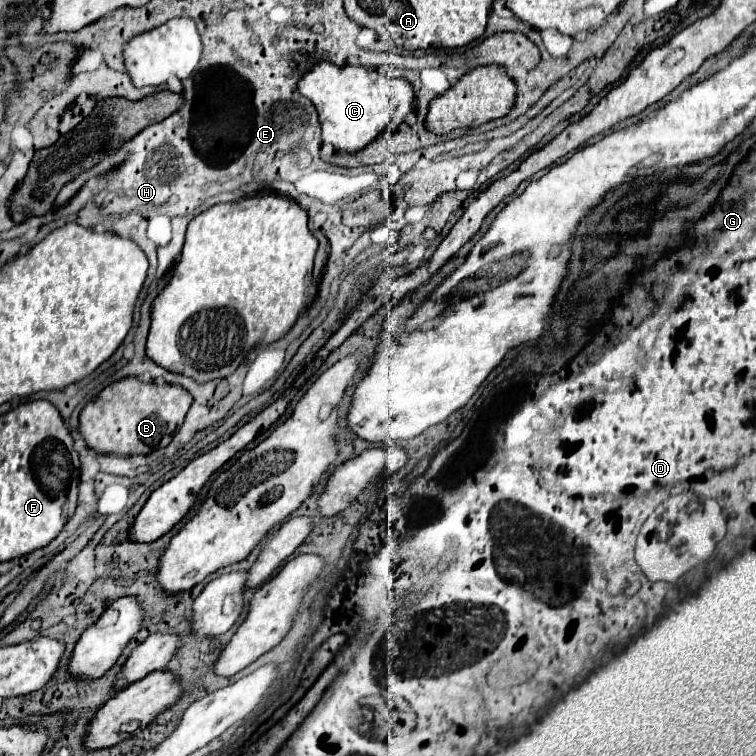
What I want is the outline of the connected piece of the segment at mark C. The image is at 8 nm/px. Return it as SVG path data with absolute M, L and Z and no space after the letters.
M329 61L317 63L297 83L301 95L313 101L319 123L323 129L323 141L331 143L337 151L361 151L381 131L397 129L405 115L411 113L415 91L409 81L401 77L377 77L377 71L351 65L333 65Z

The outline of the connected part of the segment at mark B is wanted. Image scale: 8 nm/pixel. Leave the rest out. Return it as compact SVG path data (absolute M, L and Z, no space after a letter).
M125 377L107 385L93 401L83 407L79 415L79 433L97 453L147 455L171 443L175 431L183 425L191 403L193 397L181 385L157 385L143 383L137 377Z

